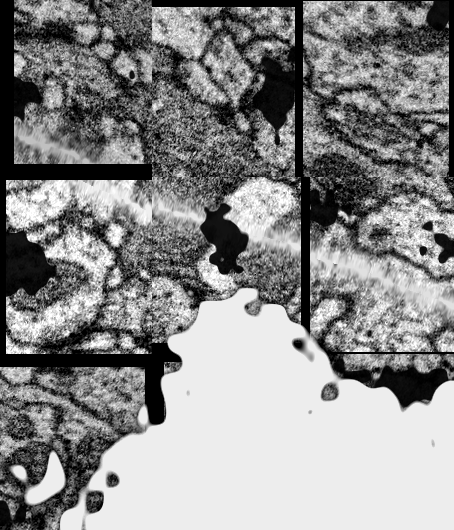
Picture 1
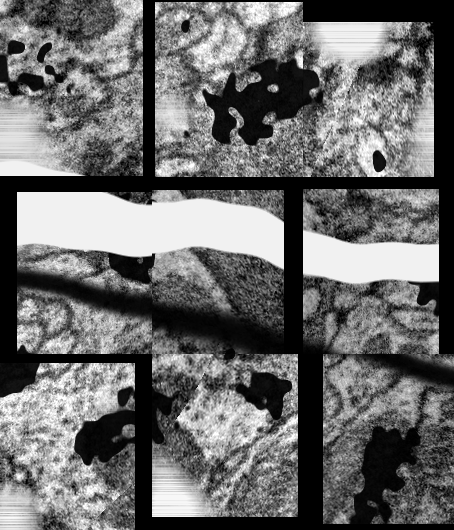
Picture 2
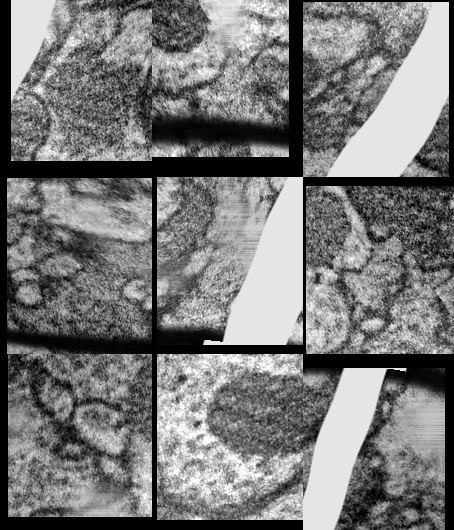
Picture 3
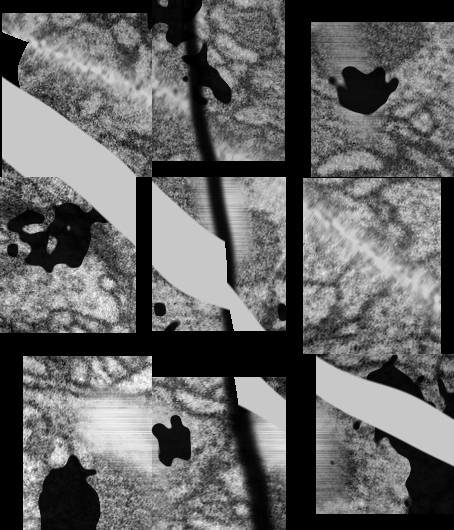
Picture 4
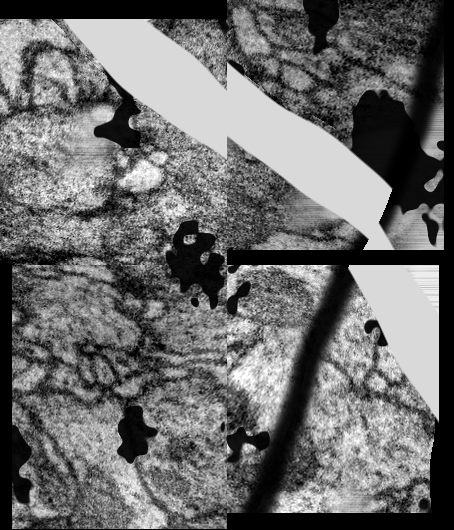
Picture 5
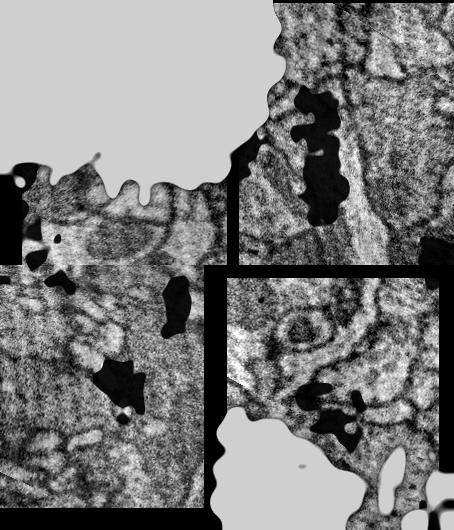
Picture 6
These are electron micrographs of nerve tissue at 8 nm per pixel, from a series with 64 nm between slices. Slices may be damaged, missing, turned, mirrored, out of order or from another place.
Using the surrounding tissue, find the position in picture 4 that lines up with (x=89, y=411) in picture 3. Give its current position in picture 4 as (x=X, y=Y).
(x=320, y=291)

